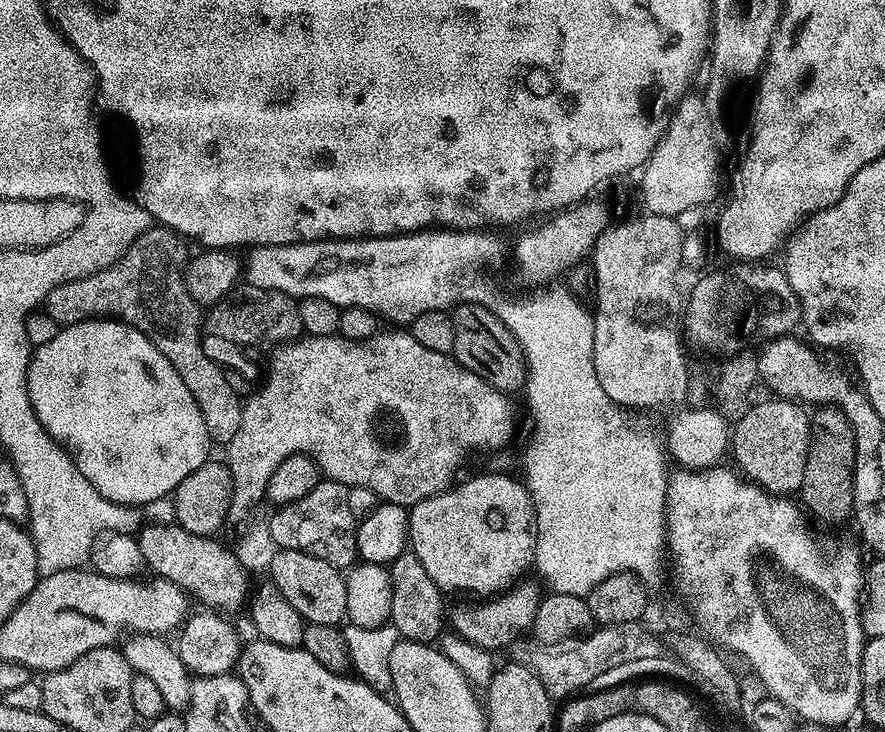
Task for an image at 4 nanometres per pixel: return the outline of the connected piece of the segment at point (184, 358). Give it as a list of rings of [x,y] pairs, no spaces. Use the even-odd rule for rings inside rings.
[[[153,226],[136,239],[128,249],[106,270],[98,270],[98,274],[90,274],[86,278],[78,278],[74,282],[66,282],[54,290],[50,290],[46,301],[46,311],[54,322],[61,326],[77,324],[83,320],[119,320],[121,324],[129,324],[136,328],[154,347],[162,353],[178,370],[178,378],[186,382],[186,390],[194,394],[194,402],[198,402],[198,410],[202,410],[202,422],[206,422],[208,439],[213,445],[226,446],[238,434],[238,422],[242,422],[242,396],[230,382],[226,382],[223,374],[225,369],[219,367],[204,353],[200,345],[200,336],[196,333],[202,324],[202,308],[197,301],[190,298],[190,294],[184,290],[184,281],[179,271],[185,267],[190,252],[184,249],[185,241],[171,228]]]

